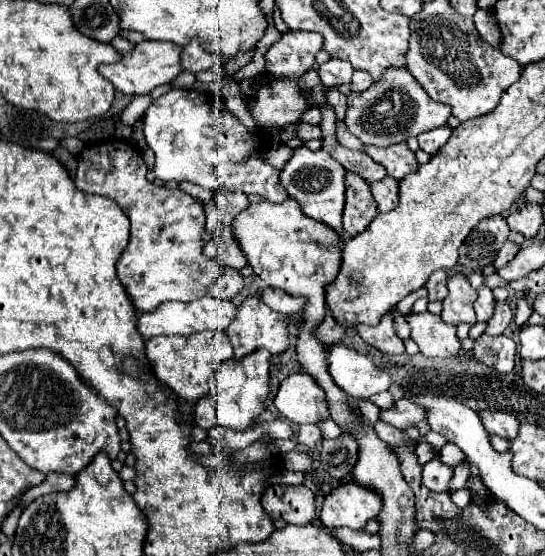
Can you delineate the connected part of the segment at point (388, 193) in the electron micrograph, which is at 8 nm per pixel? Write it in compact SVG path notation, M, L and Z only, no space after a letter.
M385 176L383 180L371 184L371 192L379 212L391 212L399 202L399 180Z

